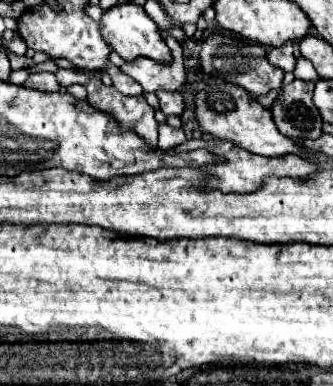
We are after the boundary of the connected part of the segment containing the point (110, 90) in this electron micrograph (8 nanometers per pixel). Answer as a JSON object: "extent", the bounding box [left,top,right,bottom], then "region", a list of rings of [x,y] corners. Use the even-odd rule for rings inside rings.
{"extent":[56,67,158,147],"region":[[[72,67],[72,69],[58,69],[56,71],[56,79],[60,85],[68,87],[72,83],[80,83],[88,89],[88,103],[102,109],[102,111],[110,111],[122,125],[122,129],[130,129],[130,131],[136,131],[138,135],[142,135],[150,147],[154,147],[158,143],[158,121],[154,119],[154,109],[146,103],[146,99],[142,95],[138,97],[128,97],[128,95],[122,95],[118,93],[114,87],[106,87],[100,79],[98,73],[90,73],[90,71],[82,71],[78,67]]]}

